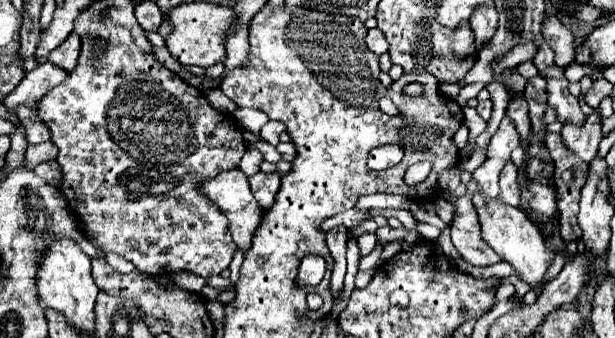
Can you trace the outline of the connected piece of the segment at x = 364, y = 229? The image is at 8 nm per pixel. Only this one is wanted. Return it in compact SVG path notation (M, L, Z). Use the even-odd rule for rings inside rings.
M363 219L357 227L349 229L349 237L359 237L363 233L373 233L373 231L377 231L377 223L373 219Z

